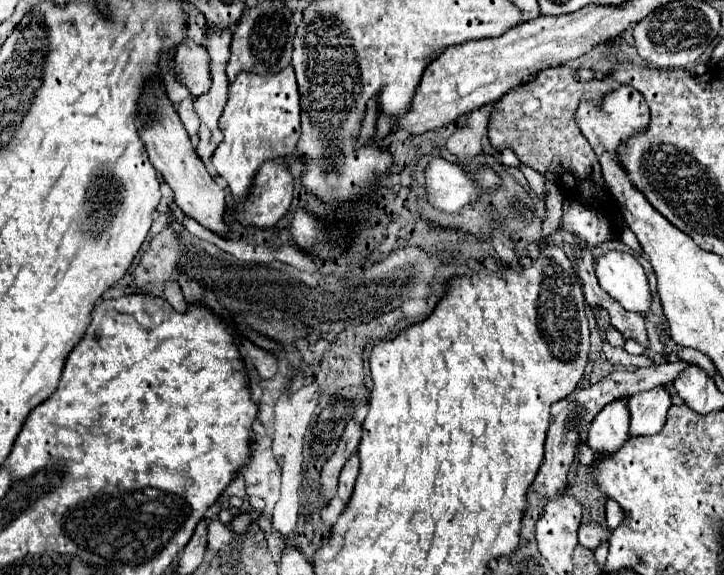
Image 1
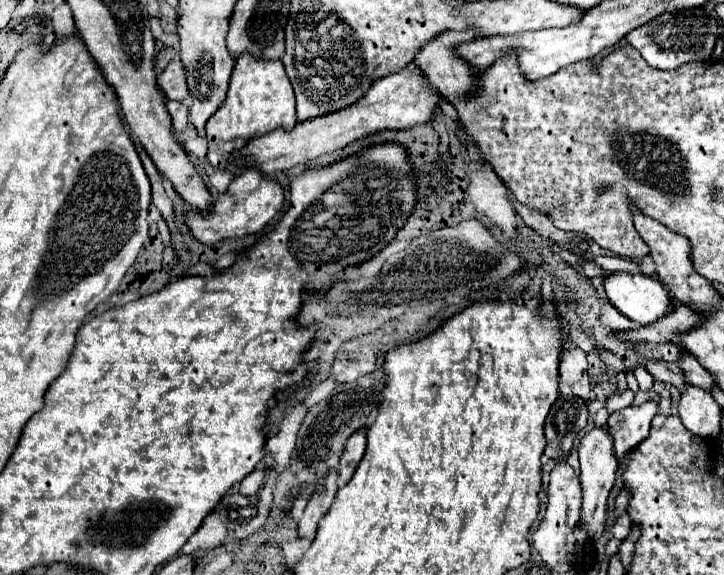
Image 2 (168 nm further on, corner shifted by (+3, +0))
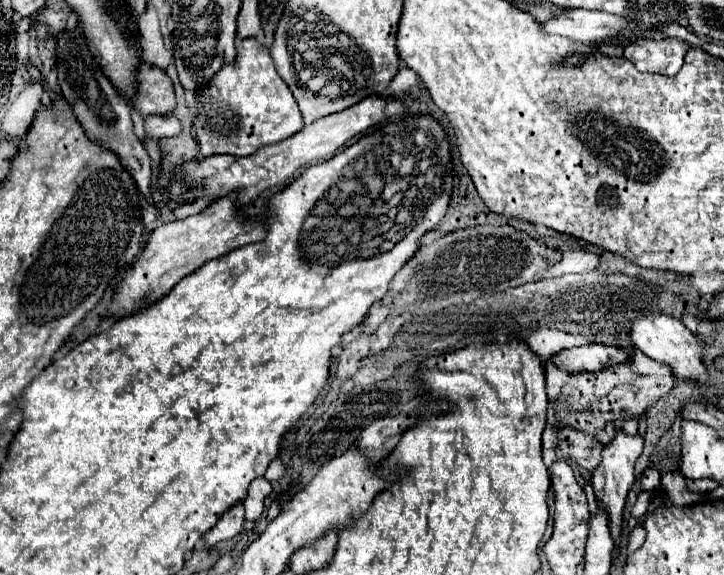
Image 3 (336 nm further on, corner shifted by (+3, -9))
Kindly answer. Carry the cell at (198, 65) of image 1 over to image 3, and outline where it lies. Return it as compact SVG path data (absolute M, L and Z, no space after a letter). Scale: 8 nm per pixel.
M140 64L138 68L138 94L132 106L148 114L170 114L176 108L176 94L166 70L154 64Z

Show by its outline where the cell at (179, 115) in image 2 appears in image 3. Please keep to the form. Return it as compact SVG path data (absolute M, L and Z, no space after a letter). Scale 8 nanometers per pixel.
M144 118L144 128L148 136L178 136L182 124L178 118Z

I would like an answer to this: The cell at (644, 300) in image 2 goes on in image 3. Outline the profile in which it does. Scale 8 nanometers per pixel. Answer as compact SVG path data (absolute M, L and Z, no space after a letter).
M660 312L636 314L630 320L630 338L632 338L632 344L644 356L648 356L656 362L668 364L676 376L706 382L708 374L706 374L704 364L702 364L702 346L704 346L704 342L700 342L678 318L672 318L670 314L660 314Z

